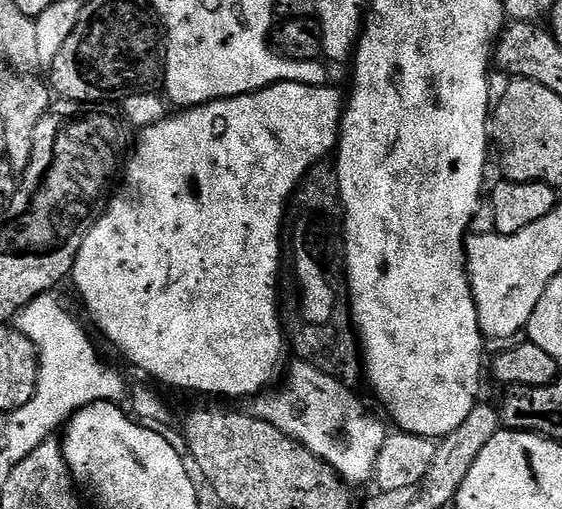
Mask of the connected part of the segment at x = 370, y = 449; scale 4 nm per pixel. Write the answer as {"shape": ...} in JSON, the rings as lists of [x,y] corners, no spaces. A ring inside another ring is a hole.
{"shape":[[[292,361],[288,367],[288,376],[285,377],[284,384],[282,383],[283,379],[279,384],[280,392],[276,392],[276,389],[269,389],[255,396],[251,400],[250,413],[262,421],[270,421],[270,425],[282,429],[282,433],[286,433],[294,441],[306,445],[306,449],[310,449],[310,453],[314,453],[314,457],[326,461],[326,465],[334,468],[345,483],[357,485],[356,483],[364,483],[367,479],[369,482],[376,474],[378,453],[388,439],[389,432],[383,431],[380,427],[372,427],[375,425],[376,419],[364,412],[359,397],[355,395],[357,392],[351,387],[345,387],[334,377],[326,377],[326,373],[322,373],[322,369],[314,369],[314,365],[299,361]],[[344,427],[352,428],[344,435]]]}

